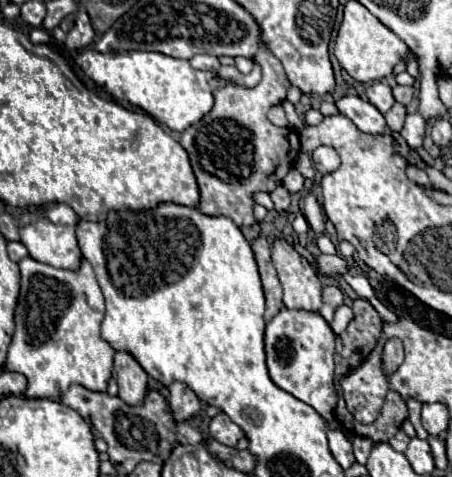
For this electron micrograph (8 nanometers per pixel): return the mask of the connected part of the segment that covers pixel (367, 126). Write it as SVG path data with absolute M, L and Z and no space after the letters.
M344 95L336 101L336 107L342 115L346 115L360 131L364 133L382 133L386 129L384 115L370 103L360 99L358 95Z

